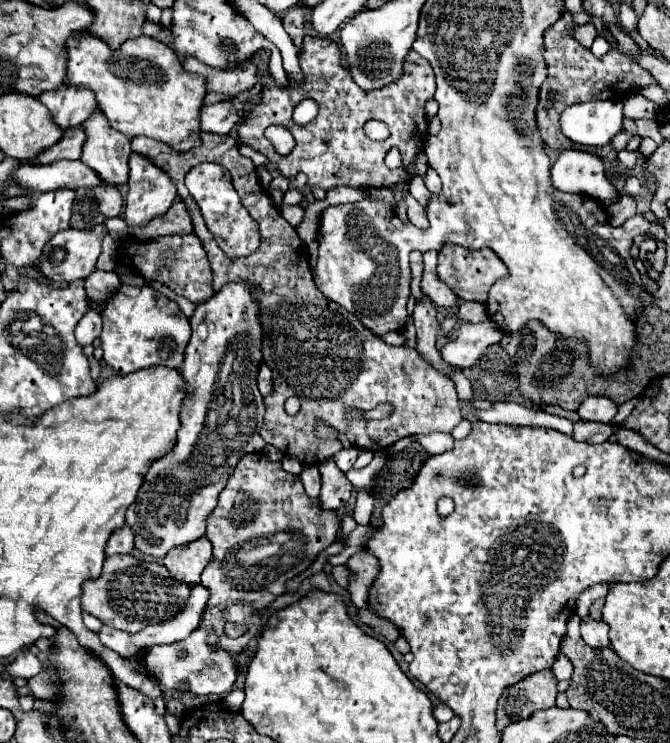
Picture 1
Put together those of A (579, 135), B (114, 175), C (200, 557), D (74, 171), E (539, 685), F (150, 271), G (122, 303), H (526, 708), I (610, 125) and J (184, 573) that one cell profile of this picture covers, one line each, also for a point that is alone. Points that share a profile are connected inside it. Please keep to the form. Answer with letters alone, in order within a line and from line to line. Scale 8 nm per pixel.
A I
B
C J
D
E H
F
G

